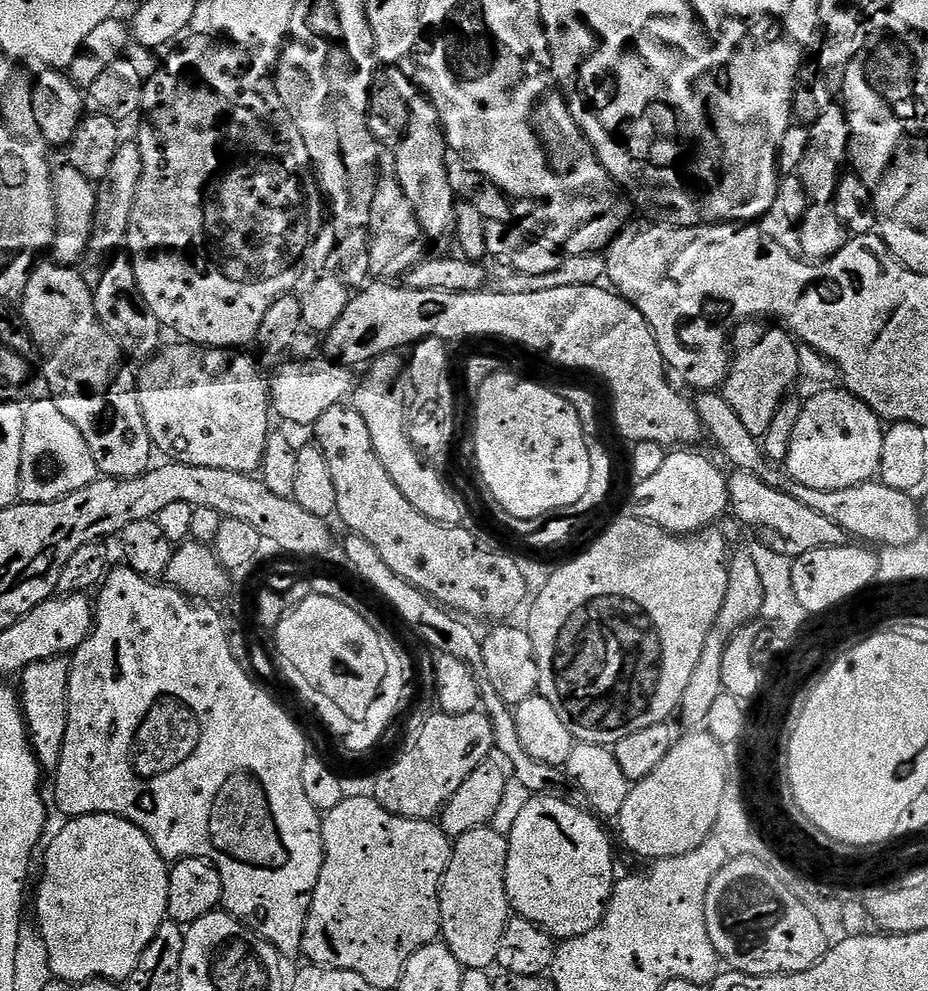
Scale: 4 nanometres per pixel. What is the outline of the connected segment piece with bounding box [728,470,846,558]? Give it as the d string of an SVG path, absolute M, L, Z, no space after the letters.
M736 470L728 476L728 502L731 515L742 525L749 529L761 528L762 531L769 532L767 543L778 554L795 558L802 554L810 554L810 550L845 547L845 531L830 518L818 514L816 510L803 505L788 493L766 486L766 482L759 480L753 472Z

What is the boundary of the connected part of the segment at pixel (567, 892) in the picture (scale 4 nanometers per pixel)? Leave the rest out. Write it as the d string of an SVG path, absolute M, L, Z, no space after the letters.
M533 796L530 802L526 802L522 814L518 814L507 835L506 894L511 911L524 920L534 922L560 942L590 934L590 930L602 922L618 879L616 860L612 857L612 840L604 833L600 825L603 823L591 811L575 808L570 801L568 798L559 800L553 796Z

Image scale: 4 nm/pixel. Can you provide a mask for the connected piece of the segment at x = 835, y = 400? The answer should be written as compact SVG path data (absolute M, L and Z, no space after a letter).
M840 386L816 390L803 405L802 418L798 418L794 438L790 438L788 475L802 486L822 491L844 490L871 481L880 471L886 429L876 412Z

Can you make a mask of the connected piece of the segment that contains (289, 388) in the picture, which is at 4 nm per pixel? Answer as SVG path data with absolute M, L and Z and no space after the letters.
M327 358L292 360L270 376L270 408L292 424L315 426L318 418L334 406L344 404L354 391L353 369Z

